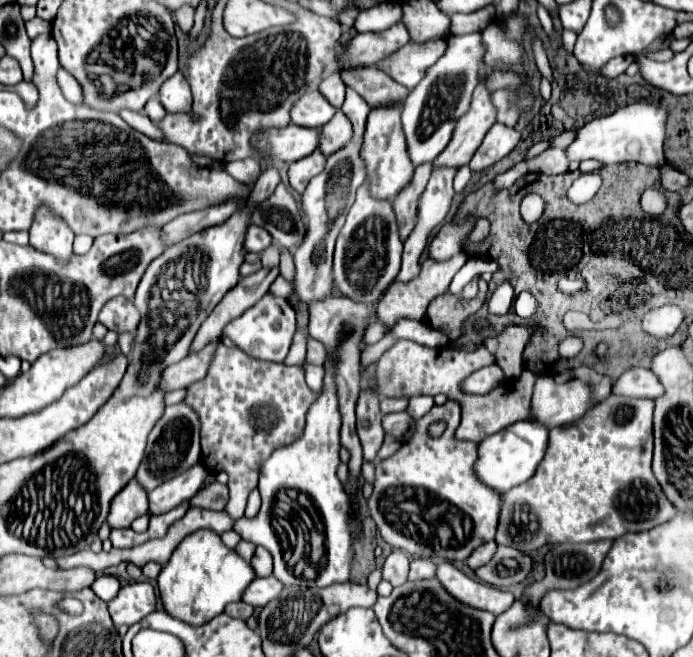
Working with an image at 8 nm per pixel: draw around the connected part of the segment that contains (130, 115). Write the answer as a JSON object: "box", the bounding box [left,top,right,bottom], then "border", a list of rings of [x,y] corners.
{"box":[120,110,168,142],"border":[[[122,110],[120,116],[124,118],[124,122],[128,126],[132,126],[134,130],[140,130],[144,136],[152,138],[152,140],[158,140],[158,142],[168,142],[164,138],[164,134],[160,134],[160,130],[156,130],[156,124],[144,114],[144,112],[132,112],[132,110]]]}

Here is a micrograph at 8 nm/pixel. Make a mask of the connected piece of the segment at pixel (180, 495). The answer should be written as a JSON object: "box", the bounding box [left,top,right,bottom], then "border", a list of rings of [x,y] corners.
{"box":[148,464,206,514],"border":[[[202,464],[192,466],[190,470],[186,470],[184,474],[178,474],[176,478],[172,478],[170,482],[160,484],[158,488],[154,488],[148,496],[150,502],[150,514],[164,514],[172,508],[176,508],[182,500],[190,500],[202,486],[206,478],[206,470]]]}

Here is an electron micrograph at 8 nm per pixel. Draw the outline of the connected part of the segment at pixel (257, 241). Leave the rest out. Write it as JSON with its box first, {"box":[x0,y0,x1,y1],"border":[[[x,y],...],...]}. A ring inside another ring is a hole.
{"box":[246,226,272,252],"border":[[[250,226],[246,232],[246,250],[248,252],[262,252],[272,244],[272,236],[262,226]]]}

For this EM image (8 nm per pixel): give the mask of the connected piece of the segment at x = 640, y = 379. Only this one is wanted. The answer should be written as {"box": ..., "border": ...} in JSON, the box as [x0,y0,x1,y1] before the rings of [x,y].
{"box":[612,368,664,398],"border":[[[632,368],[618,378],[612,392],[632,398],[658,398],[660,394],[664,394],[664,386],[660,386],[660,380],[656,378],[656,374],[652,374],[652,370]]]}

